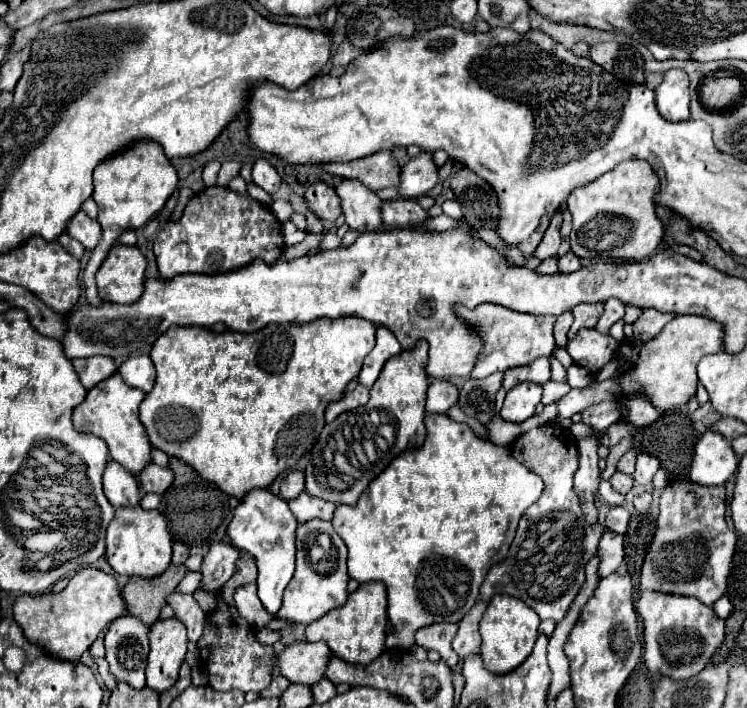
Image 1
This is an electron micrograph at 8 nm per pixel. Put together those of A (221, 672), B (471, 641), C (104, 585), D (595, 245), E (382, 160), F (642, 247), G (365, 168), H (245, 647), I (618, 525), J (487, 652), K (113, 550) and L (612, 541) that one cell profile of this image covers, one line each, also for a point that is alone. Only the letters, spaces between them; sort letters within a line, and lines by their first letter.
A H
B
C
D F
E G
I
J
K
L

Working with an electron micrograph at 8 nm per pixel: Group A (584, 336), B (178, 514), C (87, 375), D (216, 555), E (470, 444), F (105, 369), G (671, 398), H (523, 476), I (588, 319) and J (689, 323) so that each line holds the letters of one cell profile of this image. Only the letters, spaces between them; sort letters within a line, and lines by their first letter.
A
B
C F
D
E H
G J
I

